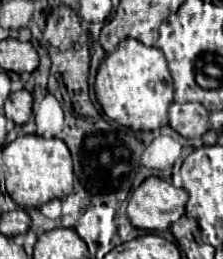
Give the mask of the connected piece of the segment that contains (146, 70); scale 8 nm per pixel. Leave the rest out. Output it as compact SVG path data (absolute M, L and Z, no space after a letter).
M125 39L99 65L95 79L96 101L107 117L135 131L153 131L167 123L167 109L173 103L173 79L161 49L145 47L135 39Z

